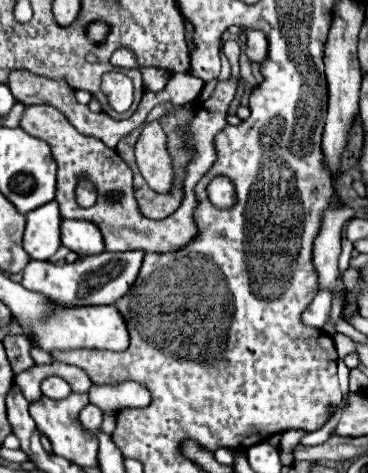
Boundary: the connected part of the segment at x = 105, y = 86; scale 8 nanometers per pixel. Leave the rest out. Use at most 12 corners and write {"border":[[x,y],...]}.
{"border":[[122,72],[102,80],[109,105],[126,112],[134,100],[132,80]]}

